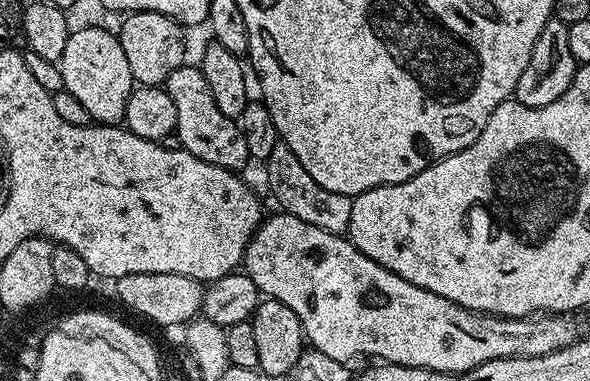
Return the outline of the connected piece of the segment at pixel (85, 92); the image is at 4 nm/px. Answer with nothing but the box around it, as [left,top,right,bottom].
[58,26,136,126]

